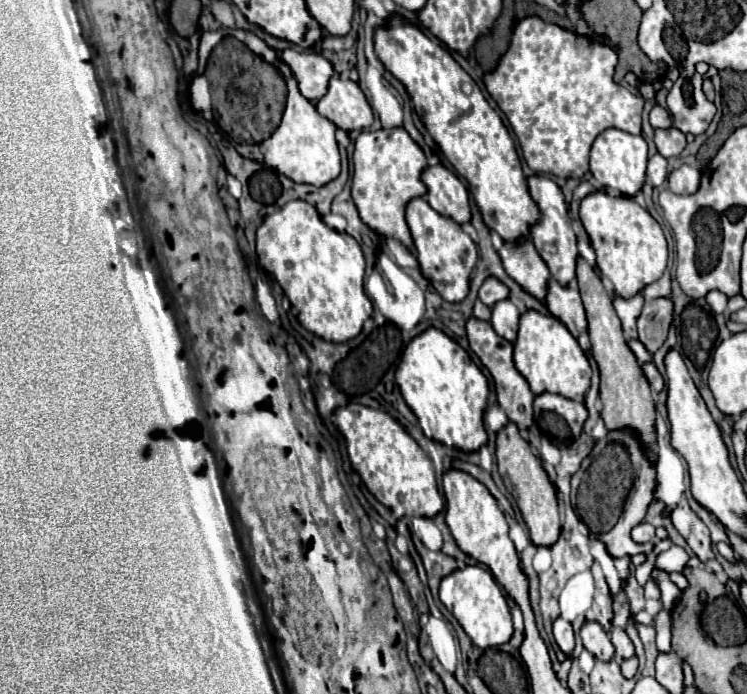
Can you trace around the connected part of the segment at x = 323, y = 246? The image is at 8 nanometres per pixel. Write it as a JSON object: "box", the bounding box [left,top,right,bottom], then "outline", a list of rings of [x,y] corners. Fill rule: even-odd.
{"box":[257,201,373,341],"outline":[[[289,201],[277,213],[267,215],[257,229],[257,257],[263,269],[271,269],[291,305],[299,311],[301,325],[325,341],[349,341],[357,337],[373,313],[365,295],[365,259],[359,243],[329,229],[317,209],[307,201]]]}

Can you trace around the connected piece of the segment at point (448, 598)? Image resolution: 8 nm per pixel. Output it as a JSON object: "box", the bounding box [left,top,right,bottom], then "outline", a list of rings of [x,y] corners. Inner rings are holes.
{"box":[439,565,513,649],"outline":[[[467,565],[463,571],[457,569],[449,577],[445,577],[439,587],[439,599],[447,607],[447,611],[453,613],[453,617],[459,621],[475,647],[489,649],[511,639],[513,623],[507,599],[503,597],[501,587],[493,579],[491,571],[483,569],[483,565]]]}

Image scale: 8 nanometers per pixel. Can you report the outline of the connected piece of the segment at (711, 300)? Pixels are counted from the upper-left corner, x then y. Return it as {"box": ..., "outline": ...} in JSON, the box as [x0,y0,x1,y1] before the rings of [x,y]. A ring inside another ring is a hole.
{"box":[705,291,727,314],"outline":[[[709,291],[705,299],[713,314],[722,314],[727,309],[727,297],[721,291]]]}

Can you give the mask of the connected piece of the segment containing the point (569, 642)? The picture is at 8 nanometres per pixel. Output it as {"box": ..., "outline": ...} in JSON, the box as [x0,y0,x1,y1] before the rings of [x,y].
{"box":[553,617,575,655],"outline":[[[557,617],[553,623],[553,635],[555,635],[555,641],[565,655],[569,655],[575,649],[575,635],[573,635],[573,627],[569,621]]]}

